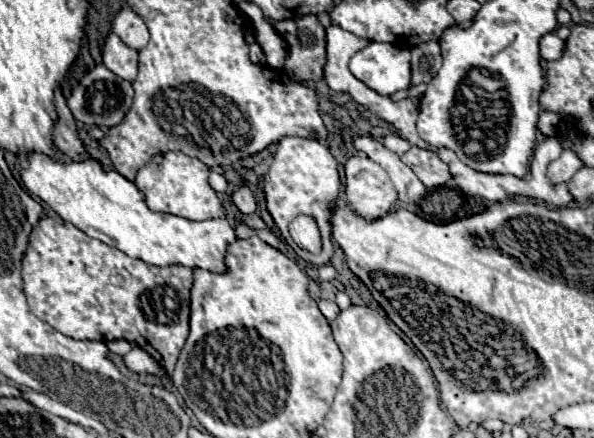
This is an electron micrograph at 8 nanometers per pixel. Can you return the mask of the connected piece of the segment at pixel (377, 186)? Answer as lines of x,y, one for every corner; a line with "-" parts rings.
365,155
347,159
345,193
351,207
365,219
383,217
397,201
397,193
387,173

